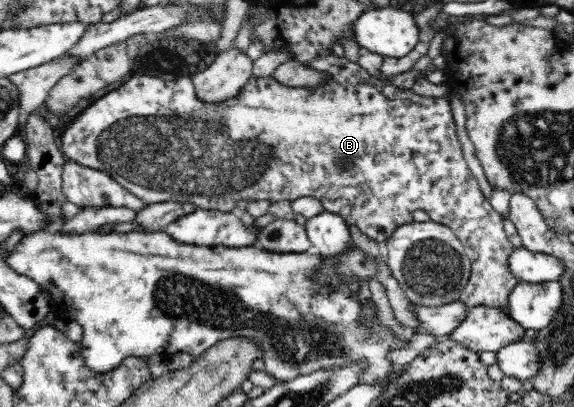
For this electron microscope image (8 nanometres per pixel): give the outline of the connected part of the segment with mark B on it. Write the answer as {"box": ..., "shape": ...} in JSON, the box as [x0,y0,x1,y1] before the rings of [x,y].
{"box":[61,51,519,309],"shape":[[[338,51],[329,52],[329,54],[319,57],[316,66],[319,70],[330,74],[329,80],[323,86],[293,88],[281,84],[273,76],[258,79],[251,77],[237,96],[222,103],[199,101],[195,95],[195,85],[189,78],[165,81],[153,78],[153,76],[133,76],[120,87],[109,91],[97,100],[92,100],[85,106],[84,110],[79,110],[76,113],[61,136],[61,144],[63,145],[61,152],[65,158],[69,157],[75,163],[109,174],[125,189],[131,191],[137,199],[145,201],[149,205],[168,201],[185,202],[197,205],[199,209],[235,212],[236,203],[240,201],[270,200],[273,204],[280,200],[293,202],[300,197],[311,196],[323,204],[326,212],[341,215],[347,225],[355,226],[369,238],[381,242],[386,241],[396,228],[403,226],[403,224],[412,224],[414,222],[412,213],[415,210],[424,210],[431,217],[431,221],[449,227],[455,236],[459,237],[459,241],[461,241],[466,255],[471,261],[471,275],[468,284],[465,284],[463,288],[460,301],[471,307],[485,305],[505,309],[509,302],[509,295],[513,292],[513,288],[519,284],[519,280],[509,268],[509,257],[515,247],[503,229],[502,216],[492,208],[481,191],[477,178],[473,176],[465,158],[463,158],[463,152],[455,133],[455,121],[453,121],[449,96],[426,98],[413,93],[411,89],[395,89],[389,84],[389,81],[371,77],[361,65],[350,62]]]}

